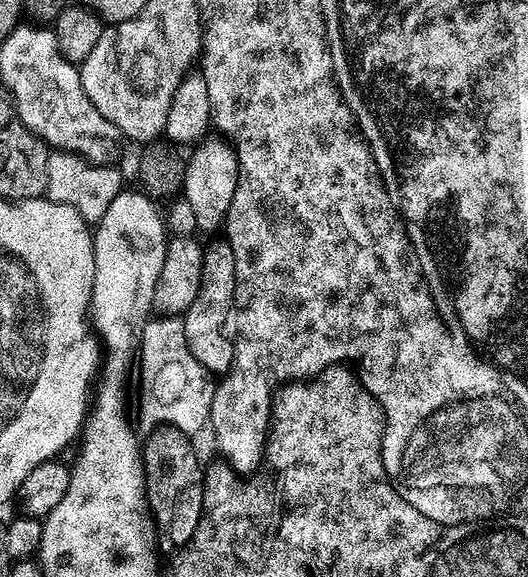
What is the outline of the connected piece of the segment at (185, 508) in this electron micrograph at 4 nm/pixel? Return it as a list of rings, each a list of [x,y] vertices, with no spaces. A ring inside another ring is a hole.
[[[162,425],[152,430],[142,442],[141,452],[143,454],[143,478],[145,479],[145,491],[147,492],[147,507],[151,511],[153,524],[158,536],[167,541],[172,541],[175,547],[182,547],[190,541],[197,531],[197,523],[203,514],[203,478],[205,476],[204,466],[199,466],[199,457],[191,446],[192,438],[182,433],[172,425]]]

